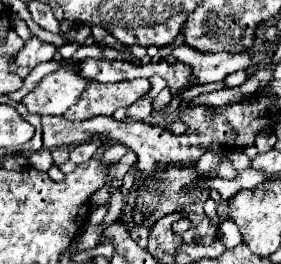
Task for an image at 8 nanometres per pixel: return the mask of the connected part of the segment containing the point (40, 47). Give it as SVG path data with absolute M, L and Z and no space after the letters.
M32 36L28 42L24 42L24 48L16 54L16 66L28 66L36 68L42 62L50 62L54 58L54 44L42 42L40 38Z

